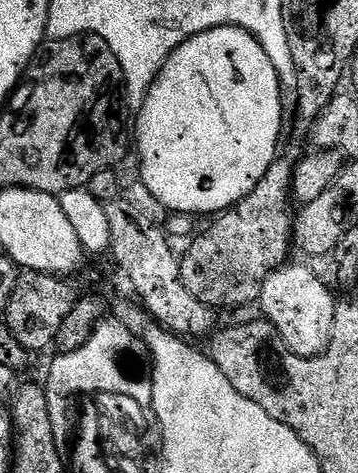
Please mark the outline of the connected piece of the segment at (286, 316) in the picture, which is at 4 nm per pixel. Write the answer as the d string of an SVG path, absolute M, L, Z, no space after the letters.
M286 263L277 269L267 279L261 292L259 308L262 309L264 320L270 321L279 331L279 335L287 343L287 347L300 357L318 357L329 348L339 320L339 301L333 298L333 293L321 282L321 277L313 269L305 265Z

